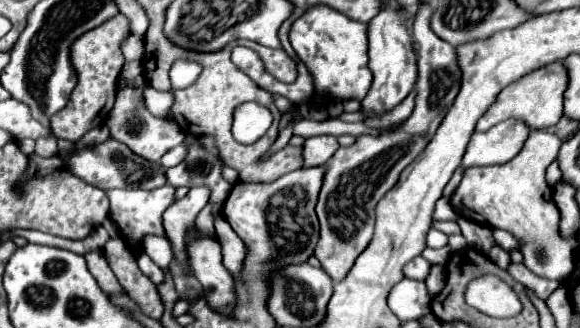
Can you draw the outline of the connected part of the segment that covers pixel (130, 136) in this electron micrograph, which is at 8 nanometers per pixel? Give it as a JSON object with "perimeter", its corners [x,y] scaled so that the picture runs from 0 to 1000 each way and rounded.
{"perimeter":[[[216,265],[203,277],[198,326],[188,338],[184,381],[191,393],[191,412],[198,424],[205,424],[209,436],[216,436],[229,466],[236,466],[240,479],[247,479],[253,491],[274,491],[291,454],[305,448],[305,442],[312,442],[319,430],[319,405],[298,369],[264,357],[250,332],[243,284],[247,284],[247,271],[229,271],[229,265]]]}

